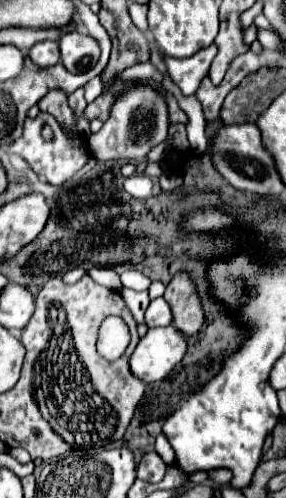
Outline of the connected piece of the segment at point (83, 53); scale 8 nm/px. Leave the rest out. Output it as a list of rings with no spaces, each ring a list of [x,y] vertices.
[[[72,31],[64,33],[58,41],[62,59],[60,63],[70,71],[70,73],[82,73],[88,71],[98,59],[100,59],[100,45],[94,37],[82,31]]]

